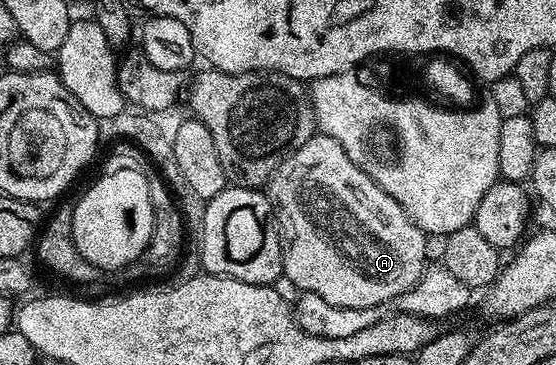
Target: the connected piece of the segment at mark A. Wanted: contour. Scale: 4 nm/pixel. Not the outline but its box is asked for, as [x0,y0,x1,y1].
[267,134,427,308]

